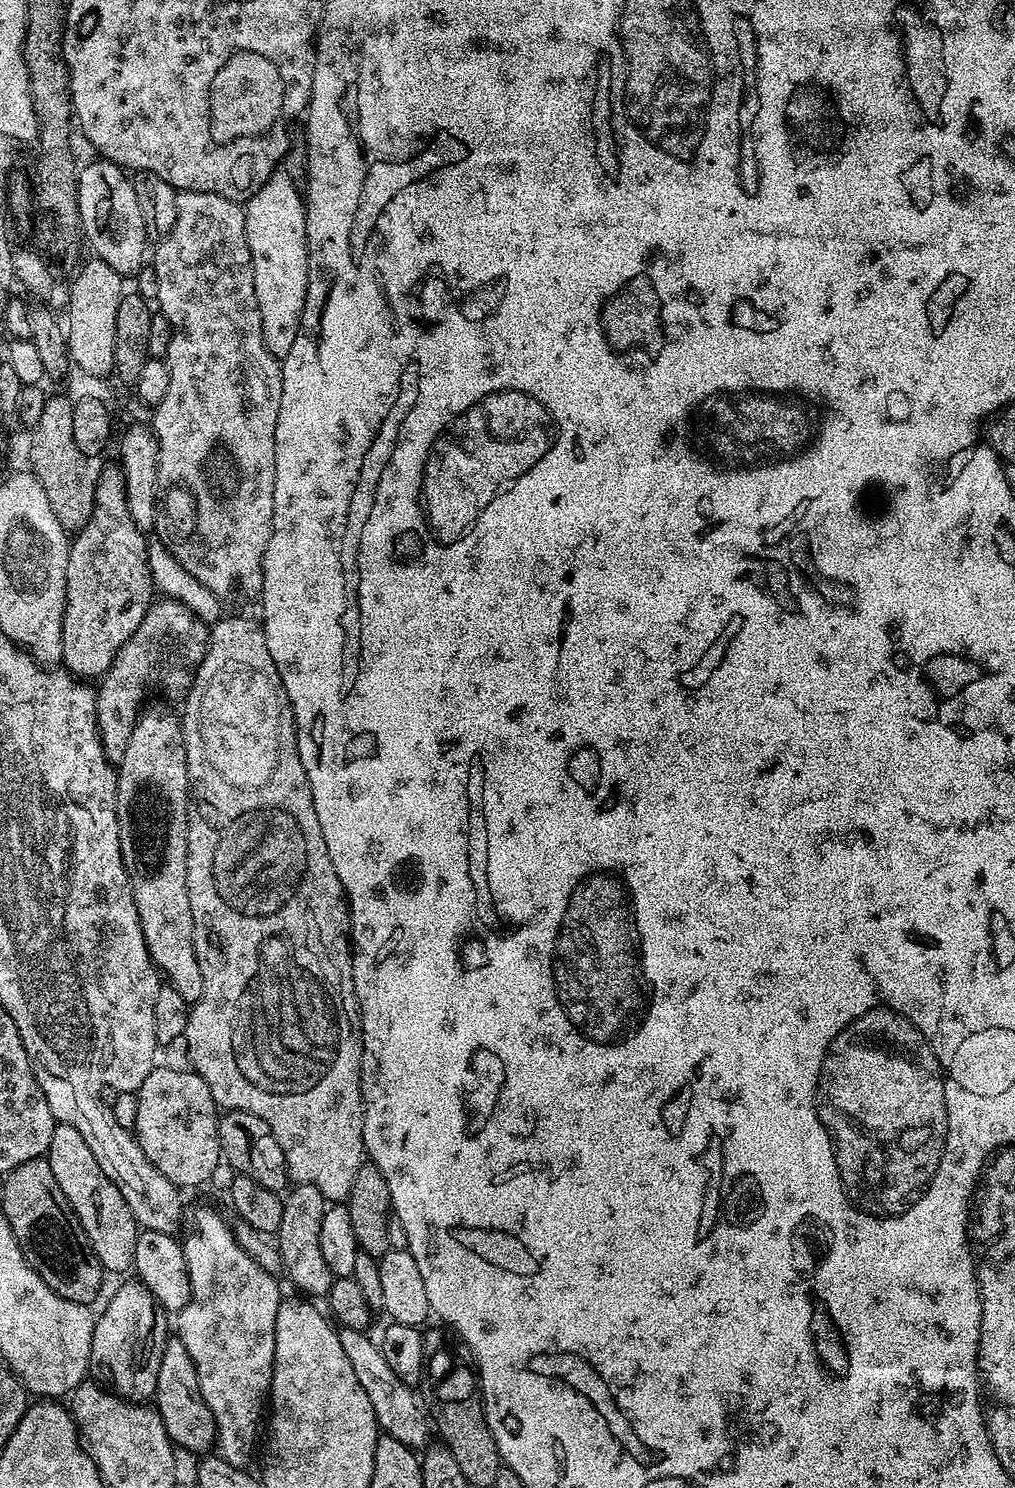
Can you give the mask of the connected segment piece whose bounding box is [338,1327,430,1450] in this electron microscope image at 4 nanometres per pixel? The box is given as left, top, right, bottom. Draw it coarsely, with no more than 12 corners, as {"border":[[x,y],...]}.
{"border":[[343,1327],[342,1350],[387,1436],[425,1449],[415,1391],[368,1335]]}

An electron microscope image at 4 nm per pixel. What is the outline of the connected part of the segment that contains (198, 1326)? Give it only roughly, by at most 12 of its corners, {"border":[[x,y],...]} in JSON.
{"border":[[187,1209],[175,1317],[244,1468],[272,1385],[277,1277],[214,1209]]}

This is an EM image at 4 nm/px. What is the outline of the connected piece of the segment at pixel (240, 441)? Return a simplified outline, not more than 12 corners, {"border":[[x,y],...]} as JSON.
{"border":[[176,193],[155,539],[264,591],[281,361],[243,207]]}

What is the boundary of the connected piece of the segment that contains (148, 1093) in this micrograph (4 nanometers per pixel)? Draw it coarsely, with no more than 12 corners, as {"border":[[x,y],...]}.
{"border":[[157,1066],[135,1089],[134,1135],[181,1190],[222,1164],[196,1071]]}

